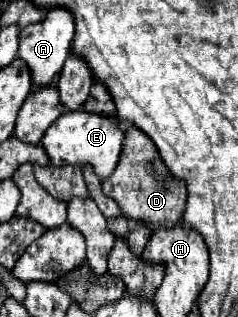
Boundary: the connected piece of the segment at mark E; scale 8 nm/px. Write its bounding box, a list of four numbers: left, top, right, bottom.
[41,109,123,179]

